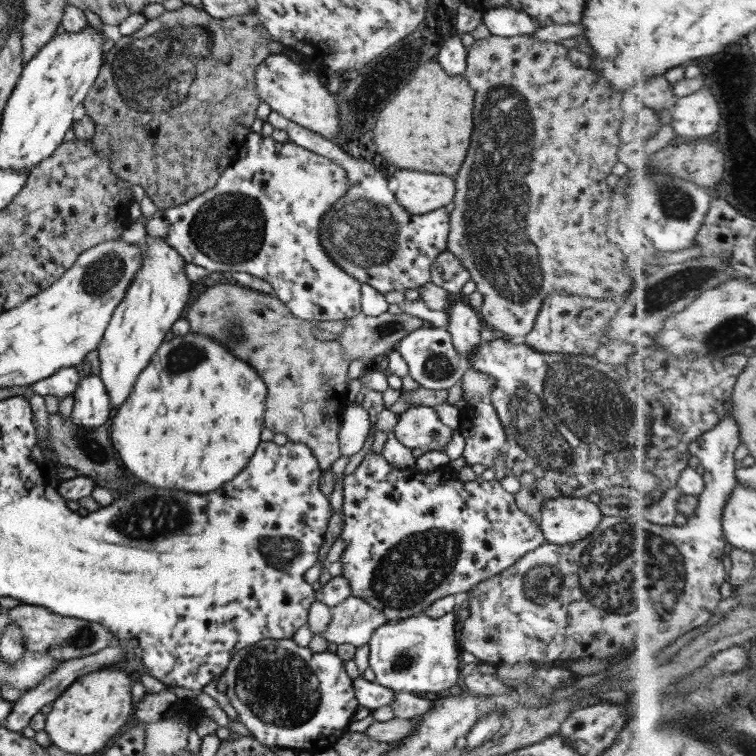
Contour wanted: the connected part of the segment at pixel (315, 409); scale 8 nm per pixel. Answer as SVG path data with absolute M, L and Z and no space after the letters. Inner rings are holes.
M216 284L206 288L195 300L185 314L189 332L205 334L207 338L219 342L219 346L227 348L229 354L249 362L251 368L259 374L266 387L265 408L262 422L271 432L285 434L287 442L299 442L310 452L321 471L329 467L339 456L337 433L340 425L341 410L349 402L345 395L347 369L350 361L343 359L343 351L339 338L334 340L317 340L313 336L315 328L326 330L337 336L347 326L347 321L303 321L291 315L291 312L274 295L265 295L253 289L239 285Z

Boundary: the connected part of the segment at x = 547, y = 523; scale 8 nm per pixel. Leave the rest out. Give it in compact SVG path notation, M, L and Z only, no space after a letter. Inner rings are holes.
M586 497L544 499L536 516L545 542L570 545L585 538L600 523L597 505Z

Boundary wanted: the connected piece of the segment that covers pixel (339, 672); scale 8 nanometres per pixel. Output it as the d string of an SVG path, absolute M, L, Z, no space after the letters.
M261 639L232 654L231 660L221 674L226 686L225 697L235 709L238 721L251 732L263 746L289 748L310 755L329 749L347 730L351 717L358 709L352 680L345 674L345 667L335 653L313 653L308 647L299 647L292 639Z

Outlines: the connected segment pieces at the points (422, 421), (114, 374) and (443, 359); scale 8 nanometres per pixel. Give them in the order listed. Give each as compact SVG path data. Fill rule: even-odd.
M409 407L398 414L397 422L392 428L394 435L402 446L409 449L420 449L444 452L451 440L452 429L439 422L433 407Z
M146 234L144 252L140 258L142 265L132 278L124 297L113 310L108 326L97 346L99 378L111 408L117 410L131 393L137 375L150 361L151 356L163 343L163 338L171 326L179 319L185 304L190 282L183 273L183 258L162 238Z
M432 325L413 330L396 344L394 350L406 362L408 376L425 389L447 390L451 386L459 384L466 369L453 349L449 334L445 332L445 329L435 328Z

